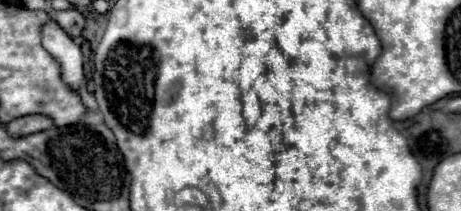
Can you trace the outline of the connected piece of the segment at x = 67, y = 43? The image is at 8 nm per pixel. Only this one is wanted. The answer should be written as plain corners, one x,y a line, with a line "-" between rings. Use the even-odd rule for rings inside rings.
48,18
40,28
40,38
44,48
60,62
62,66
62,78
70,88
78,90
80,82
84,78
82,70
82,50
78,44
74,44
72,36
68,36
60,24
52,18

